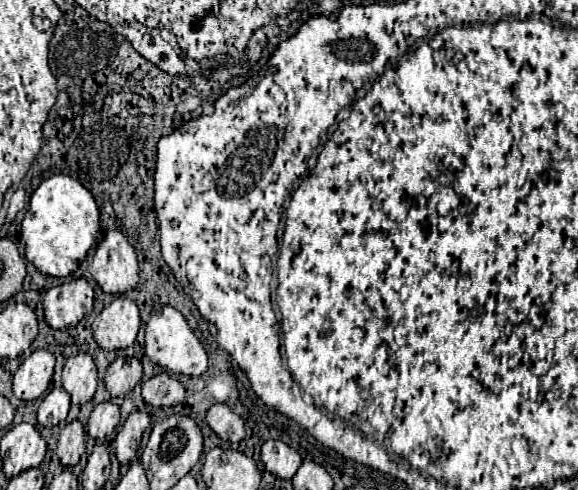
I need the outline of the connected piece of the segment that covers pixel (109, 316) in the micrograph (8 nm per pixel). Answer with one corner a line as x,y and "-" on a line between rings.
120,296
94,318
92,336
102,350
122,350
134,344
138,328
138,306

